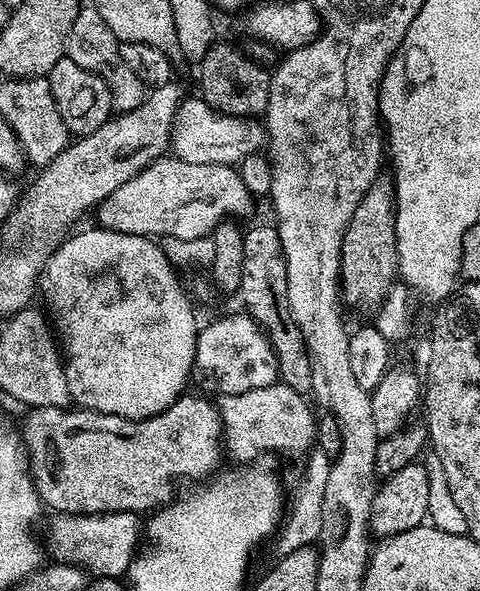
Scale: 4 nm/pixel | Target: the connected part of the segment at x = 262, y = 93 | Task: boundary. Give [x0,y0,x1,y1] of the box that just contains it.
[198,43,271,119]

